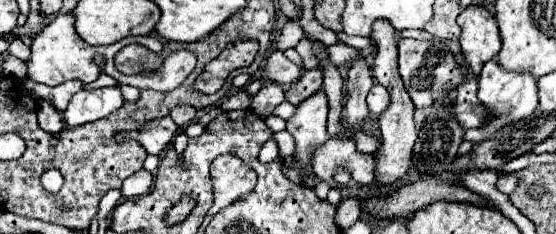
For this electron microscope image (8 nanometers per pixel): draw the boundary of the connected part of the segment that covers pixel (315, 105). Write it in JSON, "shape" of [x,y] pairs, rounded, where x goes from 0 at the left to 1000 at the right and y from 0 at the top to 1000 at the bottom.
{"shape":[[[583,393],[558,410],[532,462],[532,487],[518,504],[514,556],[529,581],[532,607],[532,650],[529,650],[529,692],[543,726],[558,726],[561,658],[583,598],[590,598],[586,564],[586,496],[590,496],[590,427]]]}

